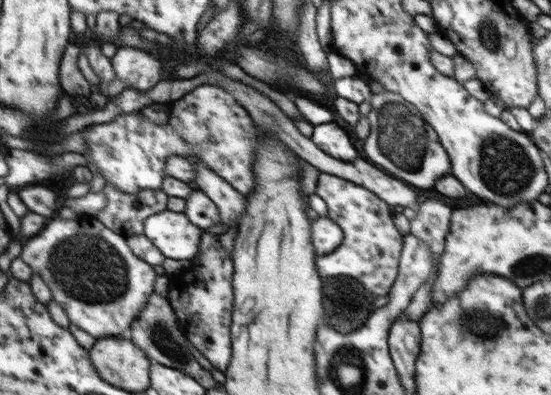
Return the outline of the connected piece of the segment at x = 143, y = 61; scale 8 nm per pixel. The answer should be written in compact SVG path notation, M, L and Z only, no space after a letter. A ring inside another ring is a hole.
M120 48L112 57L111 64L125 90L148 92L162 80L161 59L156 59L144 50Z

